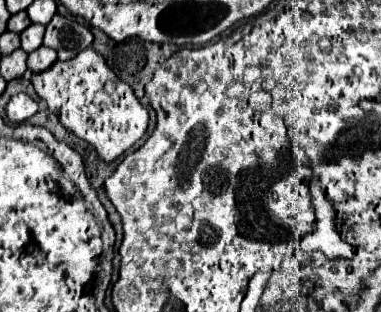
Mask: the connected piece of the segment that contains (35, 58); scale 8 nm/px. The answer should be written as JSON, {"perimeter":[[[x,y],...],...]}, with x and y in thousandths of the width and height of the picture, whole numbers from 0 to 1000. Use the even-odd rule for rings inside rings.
{"perimeter":[[[105,147],[105,154],[94,154],[89,167],[73,173],[68,205],[84,231],[105,231],[105,224],[121,224],[131,205],[142,205],[142,192],[147,192],[147,167],[136,154]]]}

